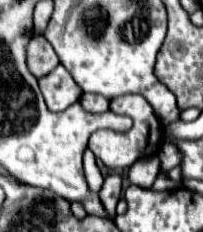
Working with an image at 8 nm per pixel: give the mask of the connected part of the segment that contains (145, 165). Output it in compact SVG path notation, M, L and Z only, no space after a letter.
M148 156L148 158L142 158L142 160L138 160L136 164L130 166L128 180L130 180L130 184L150 188L154 184L158 172L160 172L158 156Z

